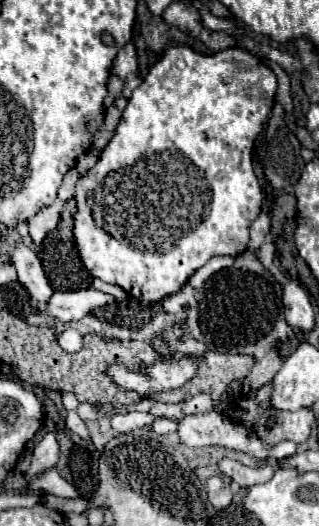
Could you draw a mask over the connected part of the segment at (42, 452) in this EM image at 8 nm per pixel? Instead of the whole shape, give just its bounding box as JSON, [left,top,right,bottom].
[26,432,60,480]

